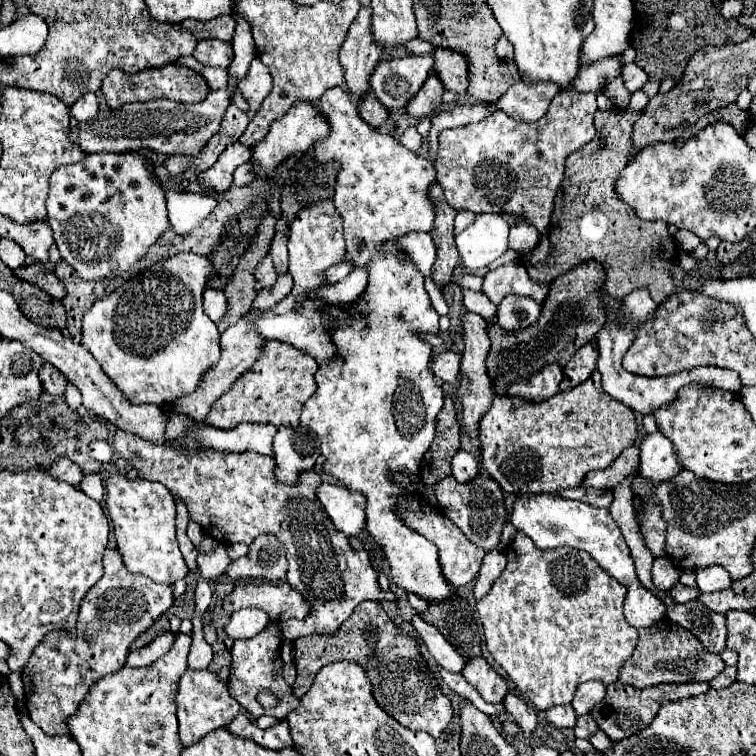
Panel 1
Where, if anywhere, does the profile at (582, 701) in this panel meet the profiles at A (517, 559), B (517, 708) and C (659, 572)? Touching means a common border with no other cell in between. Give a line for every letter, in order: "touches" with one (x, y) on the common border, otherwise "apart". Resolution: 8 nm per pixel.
A: touches (584, 682)
B: apart
C: apart

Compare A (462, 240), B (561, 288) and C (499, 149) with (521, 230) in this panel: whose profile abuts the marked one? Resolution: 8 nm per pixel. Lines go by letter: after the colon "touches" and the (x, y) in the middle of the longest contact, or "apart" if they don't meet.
A: touches (508, 236)
B: apart
C: touches (534, 227)

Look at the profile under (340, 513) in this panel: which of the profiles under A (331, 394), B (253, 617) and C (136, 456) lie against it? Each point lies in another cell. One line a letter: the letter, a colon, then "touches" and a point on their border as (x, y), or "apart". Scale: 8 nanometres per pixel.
A: touches (365, 505)
B: apart
C: touches (326, 512)

